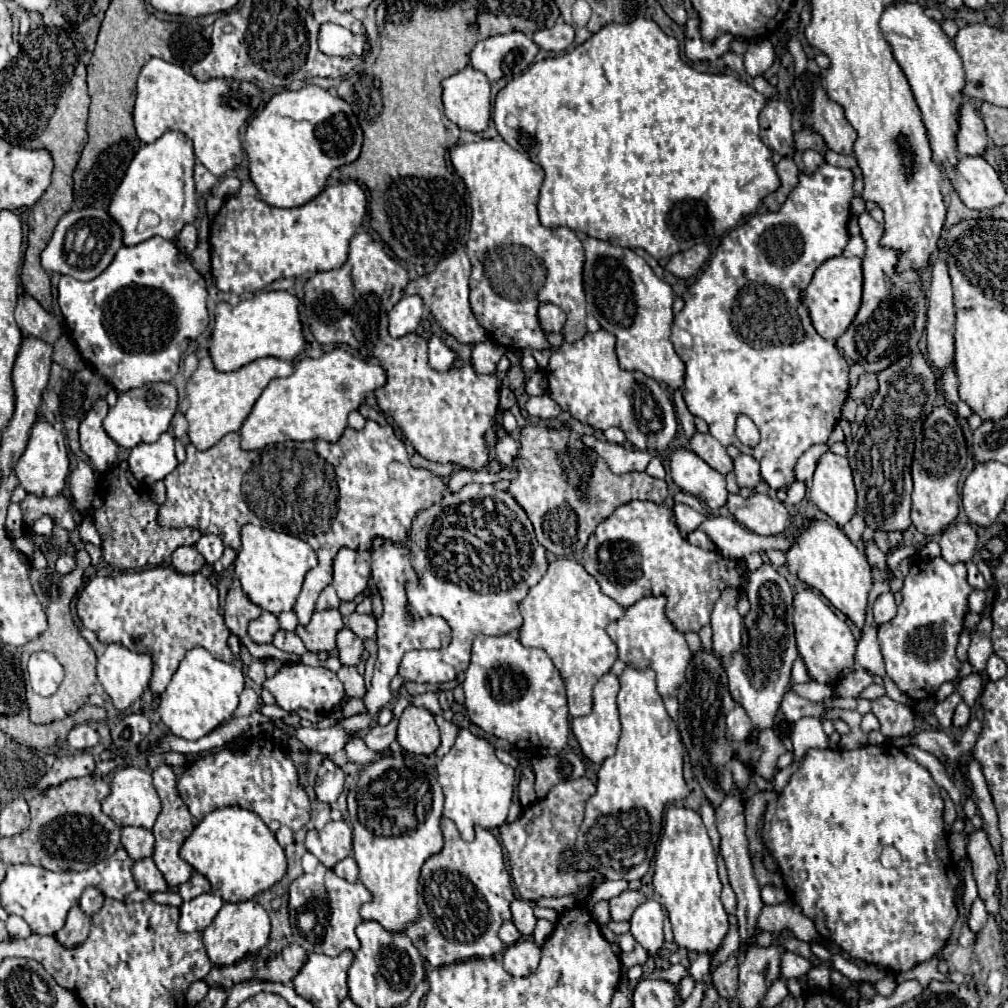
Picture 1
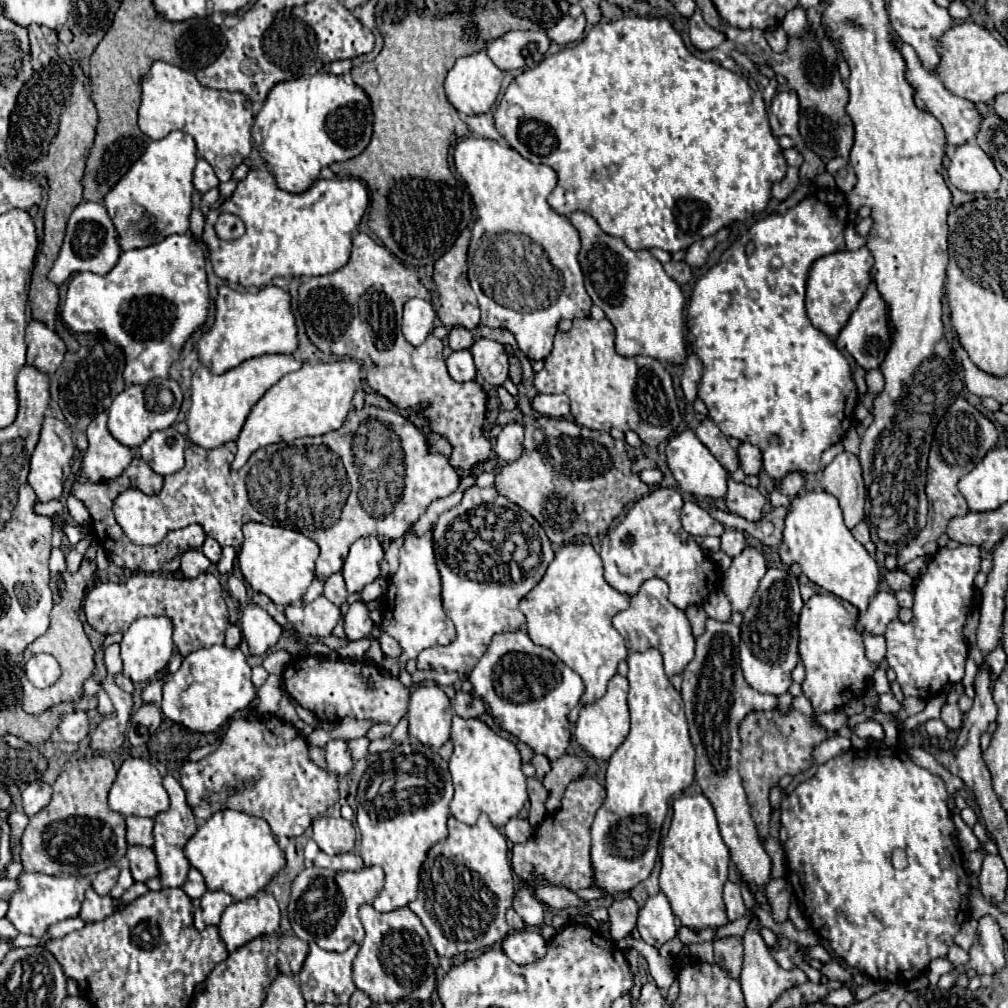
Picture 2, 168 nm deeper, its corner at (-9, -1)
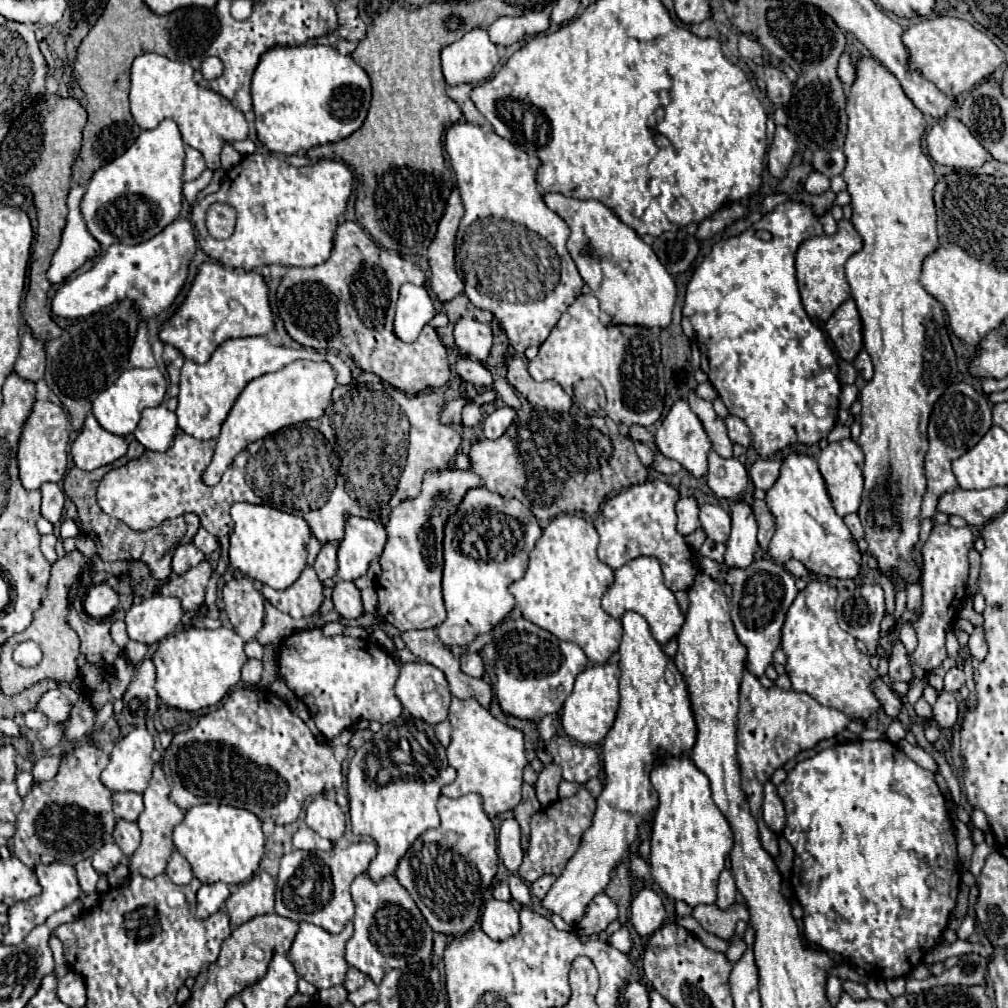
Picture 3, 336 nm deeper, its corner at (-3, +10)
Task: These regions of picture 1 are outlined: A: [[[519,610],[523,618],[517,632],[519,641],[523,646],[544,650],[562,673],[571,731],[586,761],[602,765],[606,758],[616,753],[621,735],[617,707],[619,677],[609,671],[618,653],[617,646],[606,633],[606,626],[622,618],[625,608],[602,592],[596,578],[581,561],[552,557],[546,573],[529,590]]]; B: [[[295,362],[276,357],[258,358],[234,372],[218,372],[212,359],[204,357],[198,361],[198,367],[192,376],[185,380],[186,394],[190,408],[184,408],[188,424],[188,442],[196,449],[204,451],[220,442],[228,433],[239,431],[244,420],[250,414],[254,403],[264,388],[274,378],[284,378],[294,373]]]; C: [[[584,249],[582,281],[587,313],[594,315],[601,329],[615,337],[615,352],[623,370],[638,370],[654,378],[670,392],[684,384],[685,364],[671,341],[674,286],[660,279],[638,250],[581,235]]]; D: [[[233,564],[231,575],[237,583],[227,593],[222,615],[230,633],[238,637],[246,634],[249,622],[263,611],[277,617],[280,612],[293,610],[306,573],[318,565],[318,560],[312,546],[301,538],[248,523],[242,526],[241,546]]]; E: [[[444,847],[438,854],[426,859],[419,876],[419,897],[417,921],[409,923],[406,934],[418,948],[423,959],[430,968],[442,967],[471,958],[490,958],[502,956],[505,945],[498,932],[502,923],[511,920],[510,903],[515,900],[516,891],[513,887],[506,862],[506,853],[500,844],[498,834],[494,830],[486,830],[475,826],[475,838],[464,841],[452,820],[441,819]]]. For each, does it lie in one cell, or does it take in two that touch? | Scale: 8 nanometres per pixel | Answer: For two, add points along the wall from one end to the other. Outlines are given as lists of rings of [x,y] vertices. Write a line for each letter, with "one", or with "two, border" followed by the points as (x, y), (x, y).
A: two, border (608, 671), (593, 686), (591, 710), (585, 715), (570, 718)
B: one
C: one
D: two, border (236, 583), (248, 597), (262, 611)
E: one

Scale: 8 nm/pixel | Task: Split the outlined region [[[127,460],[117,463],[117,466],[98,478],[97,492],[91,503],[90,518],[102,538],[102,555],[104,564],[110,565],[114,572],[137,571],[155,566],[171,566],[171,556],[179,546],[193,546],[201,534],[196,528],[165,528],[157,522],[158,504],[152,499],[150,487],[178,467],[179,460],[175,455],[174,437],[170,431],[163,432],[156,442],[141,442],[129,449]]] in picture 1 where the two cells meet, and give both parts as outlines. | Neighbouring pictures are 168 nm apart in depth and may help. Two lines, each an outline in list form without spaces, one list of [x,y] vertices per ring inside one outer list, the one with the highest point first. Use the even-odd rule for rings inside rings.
[[[170,431],[163,432],[156,442],[141,442],[129,452],[127,461],[130,471],[139,482],[150,487],[158,481],[164,481],[178,467],[174,437]]]
[[[127,460],[117,463],[115,468],[98,478],[89,516],[102,538],[103,562],[114,572],[171,566],[171,556],[179,546],[193,546],[203,535],[196,528],[160,526],[157,522],[159,506],[152,498],[150,486],[138,481]]]

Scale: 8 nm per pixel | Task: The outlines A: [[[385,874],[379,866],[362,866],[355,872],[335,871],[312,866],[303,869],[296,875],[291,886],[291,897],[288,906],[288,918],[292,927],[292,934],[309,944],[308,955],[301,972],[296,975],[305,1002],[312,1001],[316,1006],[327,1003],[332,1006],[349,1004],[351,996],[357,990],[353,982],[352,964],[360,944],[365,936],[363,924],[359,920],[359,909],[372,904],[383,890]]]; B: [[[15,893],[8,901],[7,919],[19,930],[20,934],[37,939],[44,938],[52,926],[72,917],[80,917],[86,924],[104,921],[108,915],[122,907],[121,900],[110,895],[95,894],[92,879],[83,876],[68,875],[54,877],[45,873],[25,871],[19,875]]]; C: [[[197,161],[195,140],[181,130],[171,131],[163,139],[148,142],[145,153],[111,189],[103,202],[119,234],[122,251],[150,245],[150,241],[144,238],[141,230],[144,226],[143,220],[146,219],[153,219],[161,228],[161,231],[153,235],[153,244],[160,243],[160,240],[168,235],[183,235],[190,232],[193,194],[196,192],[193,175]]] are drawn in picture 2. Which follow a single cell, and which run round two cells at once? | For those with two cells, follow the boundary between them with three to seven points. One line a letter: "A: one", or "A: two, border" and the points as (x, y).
A: two, border (309, 944), (316, 942), (324, 950), (337, 952), (345, 950), (353, 943), (359, 944)
B: two, border (91, 888), (85, 892), (78, 916)
C: one

